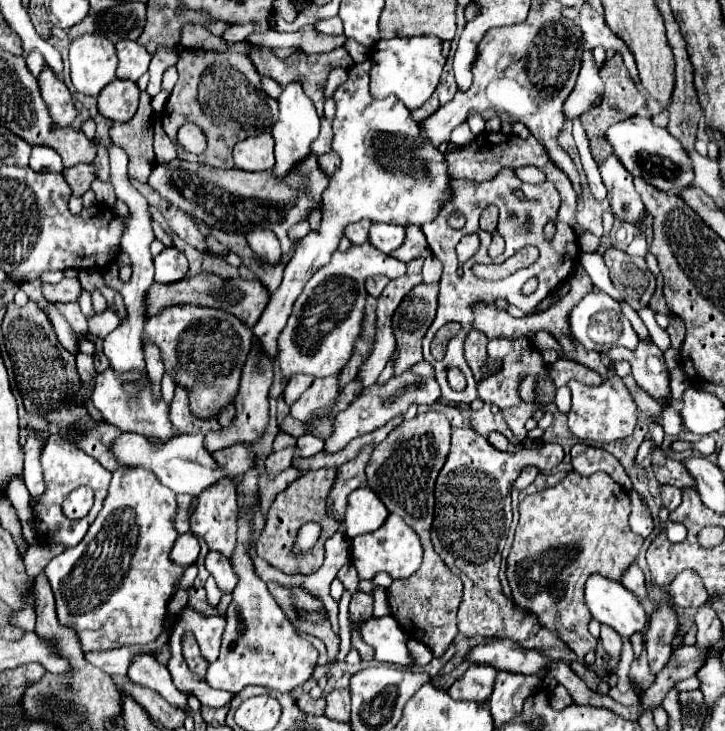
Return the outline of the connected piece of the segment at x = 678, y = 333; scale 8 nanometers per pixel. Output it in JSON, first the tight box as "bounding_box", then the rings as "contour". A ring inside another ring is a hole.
{"bounding_box":[667,317,685,349],"contour":[[[673,317],[673,321],[671,321],[667,333],[669,333],[669,337],[671,337],[671,347],[673,347],[673,349],[679,349],[681,343],[683,343],[683,339],[685,339],[683,321],[681,321],[679,317]]]}

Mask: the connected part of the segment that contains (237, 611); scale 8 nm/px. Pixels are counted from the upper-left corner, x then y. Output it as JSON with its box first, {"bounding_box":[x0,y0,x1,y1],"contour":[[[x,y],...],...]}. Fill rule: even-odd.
{"bounding_box":[205,513,317,695],"contour":[[[239,513],[237,551],[233,555],[233,569],[239,575],[239,583],[233,589],[233,601],[227,607],[227,629],[223,635],[221,655],[215,663],[209,665],[205,681],[209,687],[223,689],[233,695],[237,695],[247,685],[263,685],[273,691],[295,691],[311,679],[317,661],[317,649],[295,633],[293,625],[275,603],[267,585],[253,573],[245,545],[249,533],[249,519]]]}

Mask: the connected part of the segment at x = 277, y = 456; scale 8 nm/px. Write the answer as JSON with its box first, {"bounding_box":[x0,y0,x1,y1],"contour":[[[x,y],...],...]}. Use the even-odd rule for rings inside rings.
{"bounding_box":[265,447,295,475],"contour":[[[287,447],[287,449],[281,449],[277,453],[271,453],[265,467],[271,475],[277,475],[279,471],[291,467],[291,461],[293,461],[293,453],[295,453],[295,447]]]}

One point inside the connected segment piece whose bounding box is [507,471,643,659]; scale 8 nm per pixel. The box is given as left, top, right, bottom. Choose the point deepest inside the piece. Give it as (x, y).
(565, 533)

